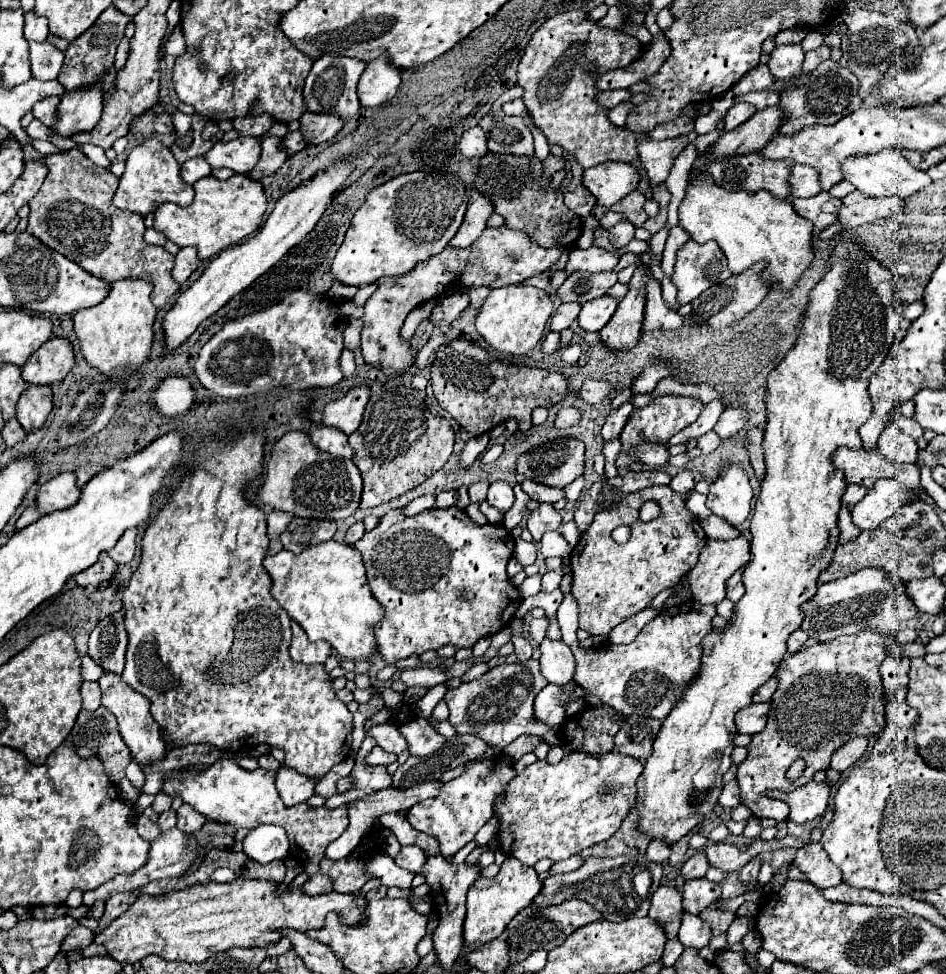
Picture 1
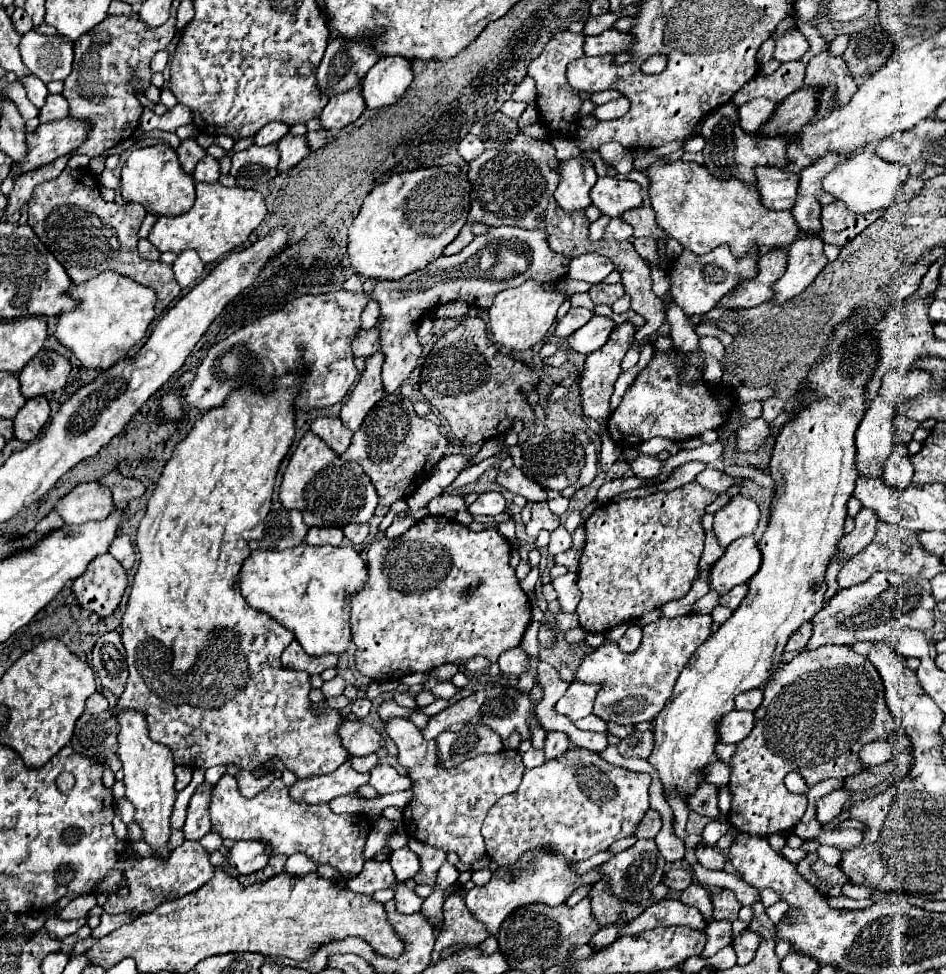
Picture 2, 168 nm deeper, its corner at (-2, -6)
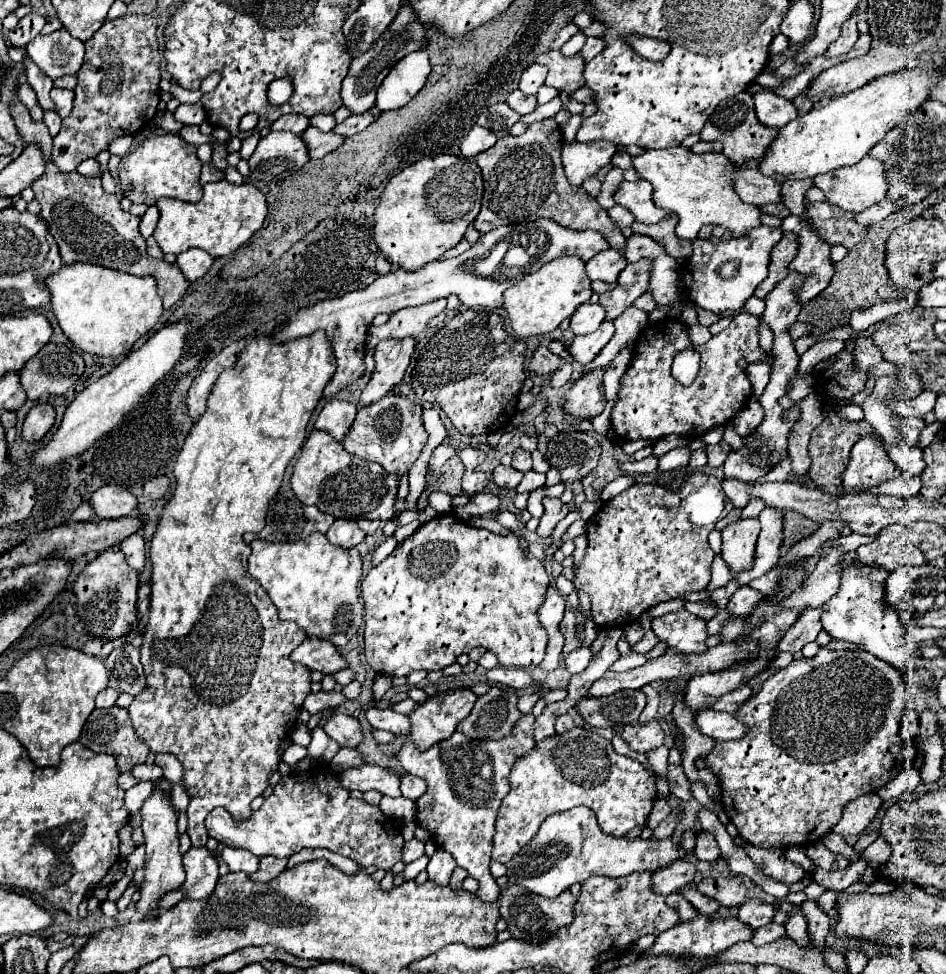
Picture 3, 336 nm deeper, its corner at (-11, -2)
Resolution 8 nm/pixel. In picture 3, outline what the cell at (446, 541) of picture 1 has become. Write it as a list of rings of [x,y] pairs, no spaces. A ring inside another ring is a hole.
[[[440,514],[440,516],[432,518],[430,522],[422,524],[404,542],[400,542],[394,548],[394,552],[384,562],[380,562],[376,568],[372,568],[368,572],[368,576],[364,578],[364,582],[362,582],[362,598],[364,598],[364,610],[366,610],[366,614],[364,614],[364,622],[366,622],[366,628],[364,628],[364,656],[366,656],[366,662],[374,668],[376,674],[408,676],[414,670],[426,670],[426,672],[442,670],[442,668],[454,664],[460,654],[468,654],[472,648],[482,646],[486,650],[494,652],[498,656],[500,666],[504,666],[504,668],[516,668],[516,666],[526,668],[526,666],[532,666],[532,664],[540,664],[542,658],[544,658],[548,636],[546,636],[546,630],[542,628],[542,624],[538,622],[536,610],[544,600],[544,592],[546,592],[548,584],[550,584],[550,578],[548,578],[544,566],[540,564],[540,560],[534,558],[532,554],[524,556],[524,552],[520,550],[518,538],[514,534],[498,536],[498,534],[488,532],[484,528],[468,526],[464,520],[460,520],[460,518],[452,516],[452,514]]]

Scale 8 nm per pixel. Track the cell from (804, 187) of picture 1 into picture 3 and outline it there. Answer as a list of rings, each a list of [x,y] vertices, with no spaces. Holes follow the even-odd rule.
[[[748,160],[742,168],[738,168],[734,182],[738,196],[748,204],[764,206],[772,202],[782,202],[780,198],[782,182],[776,182],[774,178],[762,174],[756,160]]]

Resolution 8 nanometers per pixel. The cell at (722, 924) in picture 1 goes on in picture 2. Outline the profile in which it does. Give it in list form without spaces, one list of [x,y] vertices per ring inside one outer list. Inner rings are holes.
[[[721,890],[711,894],[711,902],[713,902],[713,920],[729,920],[729,922],[737,920],[741,904],[737,902],[731,890]]]

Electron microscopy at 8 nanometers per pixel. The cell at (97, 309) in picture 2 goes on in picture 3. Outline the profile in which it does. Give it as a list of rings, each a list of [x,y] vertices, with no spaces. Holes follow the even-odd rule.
[[[64,264],[60,272],[52,274],[46,280],[46,286],[52,292],[52,312],[66,338],[74,342],[74,346],[78,346],[82,352],[96,356],[116,358],[120,354],[130,352],[134,342],[142,338],[148,330],[152,330],[162,314],[162,300],[156,294],[156,282],[152,276],[132,276],[120,270],[110,270],[94,264],[72,264],[72,266]],[[104,308],[106,316],[102,318],[100,312],[104,312]]]

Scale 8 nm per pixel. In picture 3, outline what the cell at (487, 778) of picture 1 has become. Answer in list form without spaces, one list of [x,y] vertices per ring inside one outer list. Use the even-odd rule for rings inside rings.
[[[370,708],[366,710],[366,718],[372,728],[388,730],[400,738],[404,738],[404,746],[400,748],[398,762],[404,772],[412,776],[420,776],[428,782],[428,790],[416,800],[416,824],[426,828],[442,850],[448,850],[456,864],[464,868],[472,878],[480,882],[476,896],[484,902],[496,902],[500,896],[500,888],[492,878],[488,864],[492,858],[492,836],[494,836],[494,820],[502,798],[510,790],[510,770],[516,758],[522,758],[536,746],[534,742],[534,716],[522,716],[512,734],[502,740],[470,740],[460,732],[454,732],[444,742],[430,746],[428,750],[416,750],[412,746],[410,736],[410,718],[388,708]]]

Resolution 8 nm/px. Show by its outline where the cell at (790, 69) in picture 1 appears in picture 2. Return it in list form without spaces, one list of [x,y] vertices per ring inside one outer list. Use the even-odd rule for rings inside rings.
[[[795,28],[775,40],[775,54],[773,56],[779,62],[789,62],[789,60],[799,60],[807,50],[809,50],[807,38]]]

